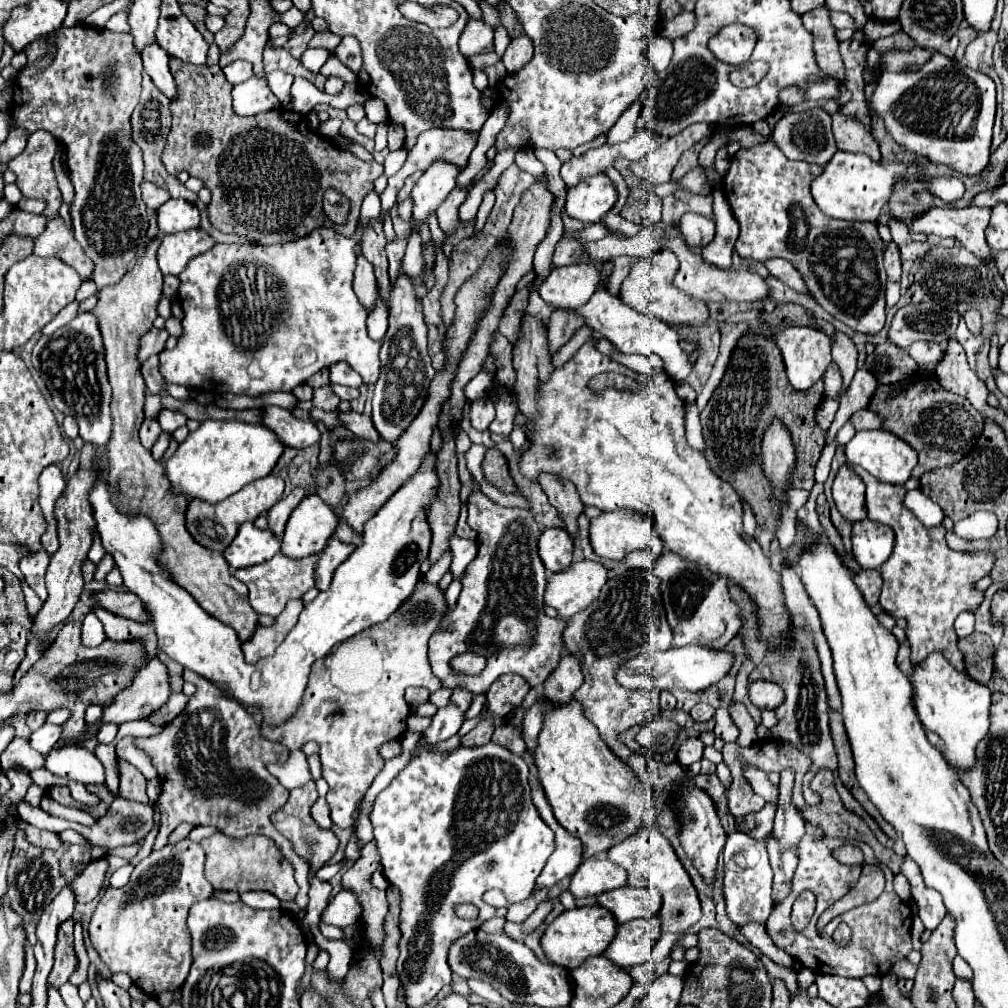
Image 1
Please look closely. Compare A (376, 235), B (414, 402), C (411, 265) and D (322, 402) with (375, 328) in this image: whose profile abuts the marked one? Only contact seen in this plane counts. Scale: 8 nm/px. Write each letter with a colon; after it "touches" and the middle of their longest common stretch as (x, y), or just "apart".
A: touches (382, 300)
B: touches (388, 322)
C: apart
D: apart

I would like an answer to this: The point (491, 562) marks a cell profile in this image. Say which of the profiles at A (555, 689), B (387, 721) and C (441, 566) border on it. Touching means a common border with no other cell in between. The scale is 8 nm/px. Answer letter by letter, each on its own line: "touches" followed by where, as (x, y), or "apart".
A: touches (551, 670)
B: touches (428, 652)
C: apart

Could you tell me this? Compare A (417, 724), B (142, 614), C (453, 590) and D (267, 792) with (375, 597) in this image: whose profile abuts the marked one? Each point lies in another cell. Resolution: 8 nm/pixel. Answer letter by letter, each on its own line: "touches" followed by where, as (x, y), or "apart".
A: apart
B: touches (143, 603)
C: apart
D: touches (223, 693)

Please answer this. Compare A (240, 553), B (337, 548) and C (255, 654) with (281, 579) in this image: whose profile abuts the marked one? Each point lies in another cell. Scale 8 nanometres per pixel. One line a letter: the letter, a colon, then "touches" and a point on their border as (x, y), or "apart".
A: touches (256, 563)
B: touches (314, 570)
C: touches (286, 604)

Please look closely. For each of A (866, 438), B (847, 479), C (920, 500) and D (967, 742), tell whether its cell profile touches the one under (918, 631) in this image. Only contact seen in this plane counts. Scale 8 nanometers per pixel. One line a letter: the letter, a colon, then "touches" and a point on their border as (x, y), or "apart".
A: touches (873, 476)
B: touches (864, 487)
C: touches (915, 514)
D: touches (944, 658)

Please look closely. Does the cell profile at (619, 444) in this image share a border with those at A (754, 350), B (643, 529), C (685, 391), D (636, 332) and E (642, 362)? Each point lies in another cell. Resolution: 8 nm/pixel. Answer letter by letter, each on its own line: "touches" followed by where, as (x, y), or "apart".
A: touches (721, 478)
B: touches (625, 509)
C: touches (677, 393)
D: touches (670, 376)
E: touches (631, 369)

